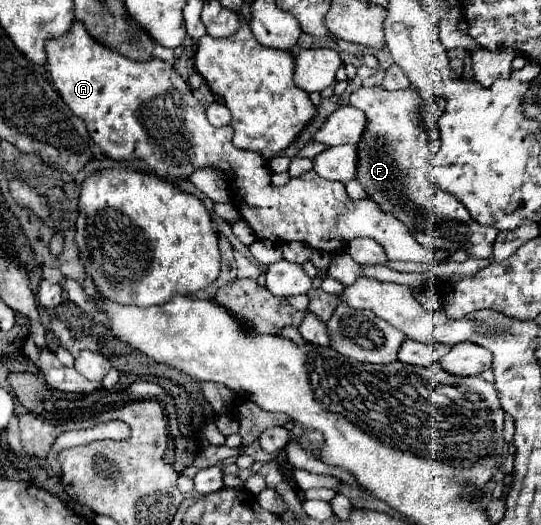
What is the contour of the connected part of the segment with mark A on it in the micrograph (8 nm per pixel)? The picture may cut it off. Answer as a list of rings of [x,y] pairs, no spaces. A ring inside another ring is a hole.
[[[77,19],[67,35],[49,39],[45,51],[47,69],[59,95],[69,109],[83,119],[89,137],[109,157],[145,159],[151,171],[163,177],[187,177],[205,165],[221,169],[233,179],[233,201],[243,219],[251,225],[255,237],[273,243],[301,241],[327,253],[343,251],[355,237],[371,237],[385,249],[389,261],[437,261],[435,249],[419,245],[403,223],[379,211],[371,199],[347,199],[345,187],[339,181],[327,181],[315,175],[315,171],[307,171],[301,177],[293,177],[283,187],[271,185],[267,161],[255,151],[233,147],[233,127],[213,127],[189,85],[163,59],[127,59],[119,55],[119,51],[91,39],[87,27]]]

